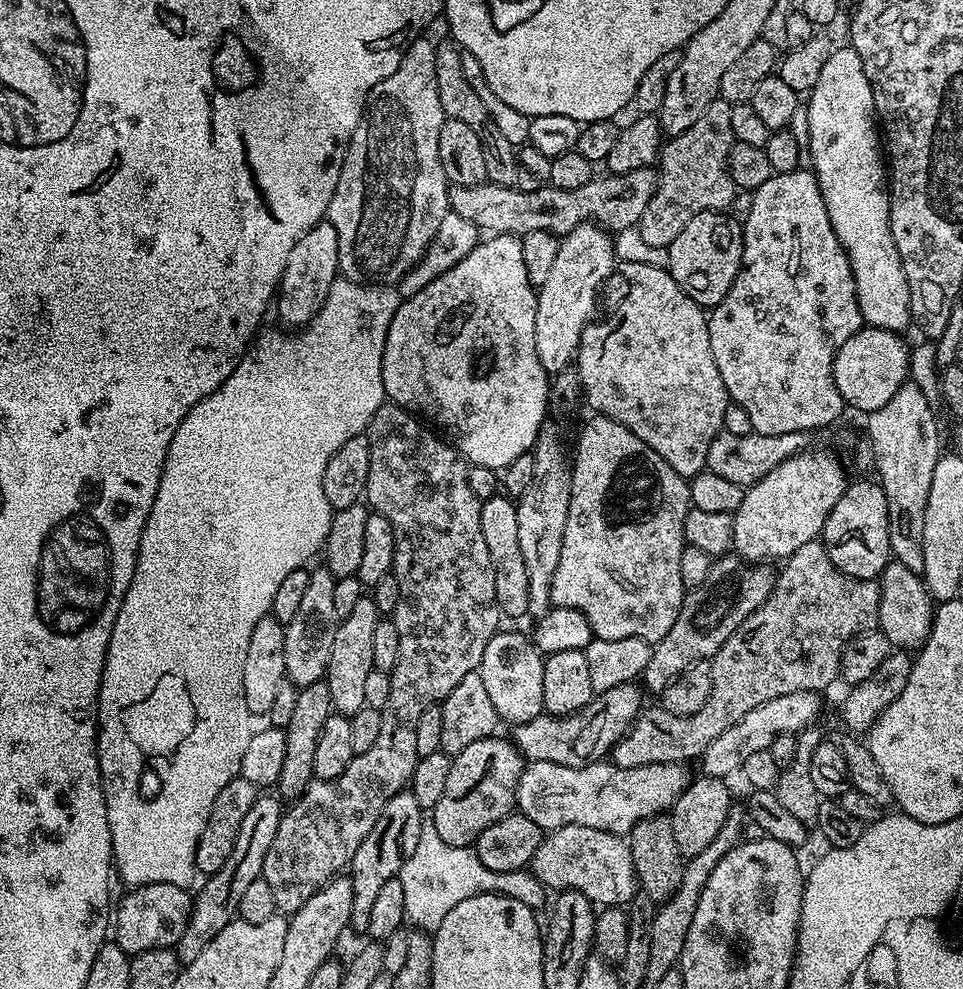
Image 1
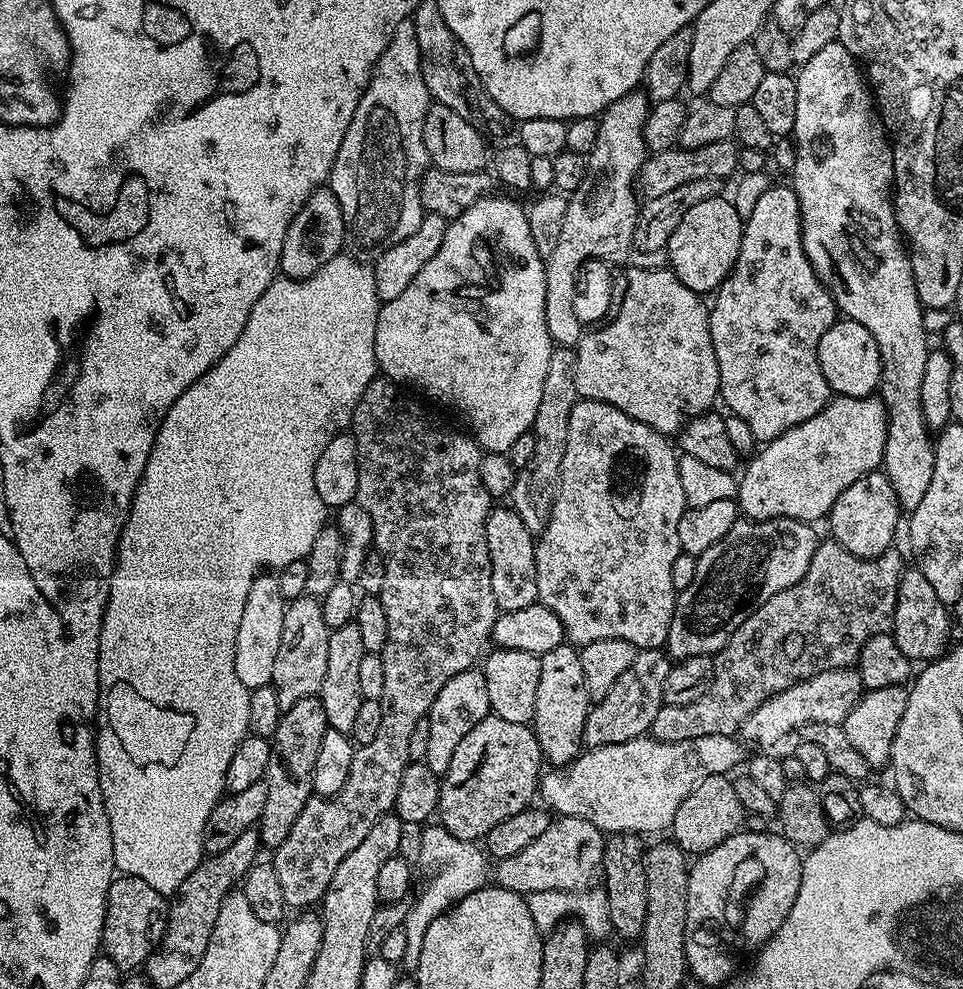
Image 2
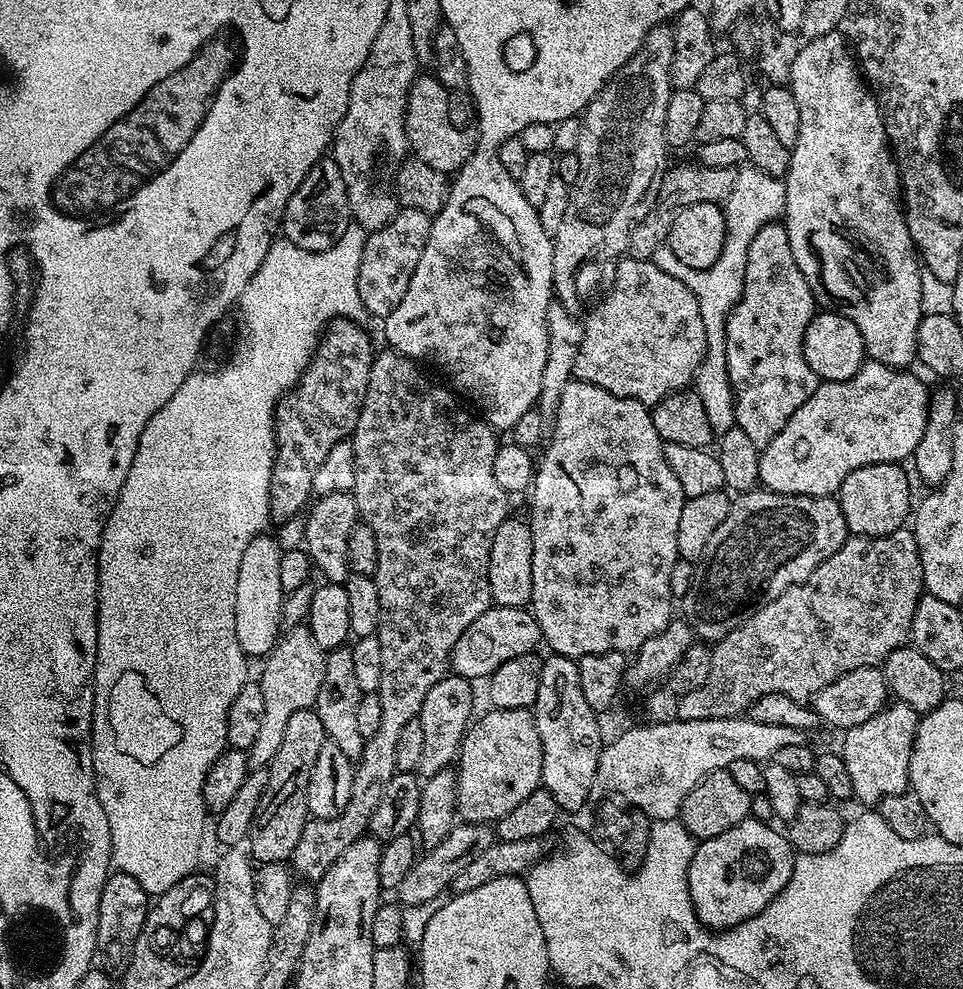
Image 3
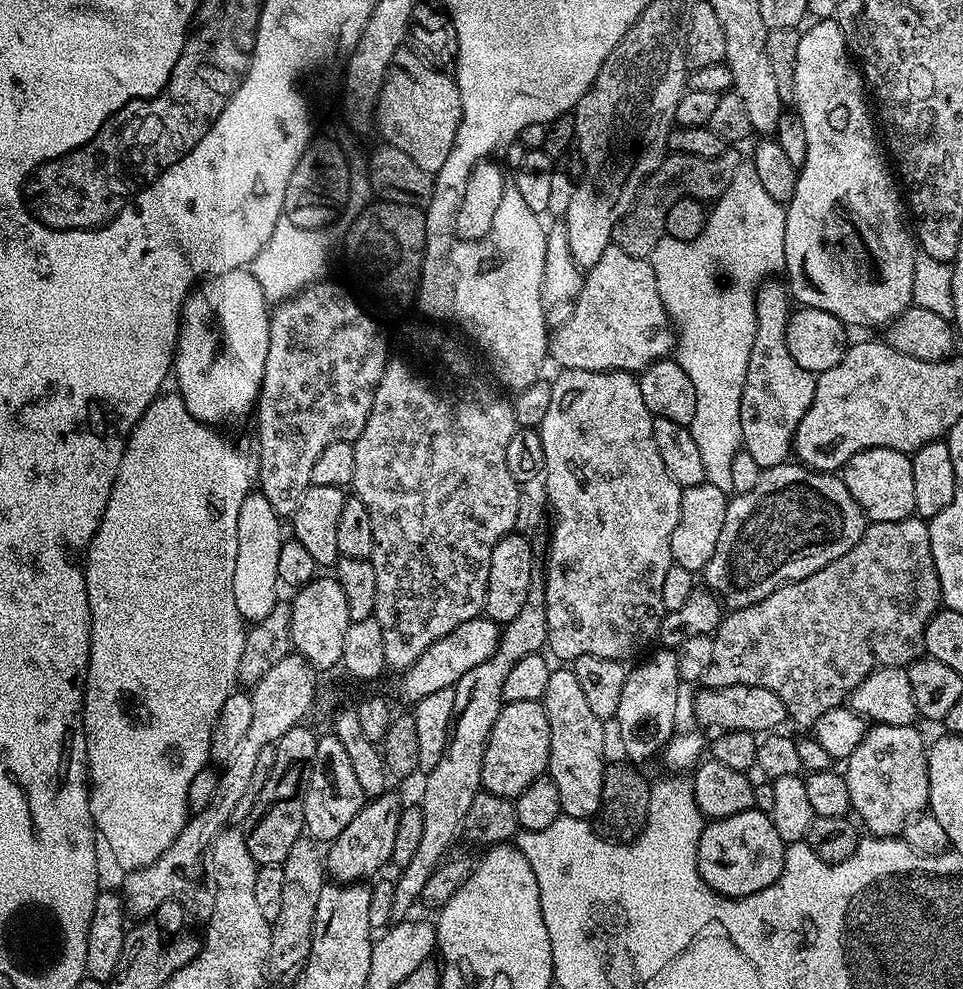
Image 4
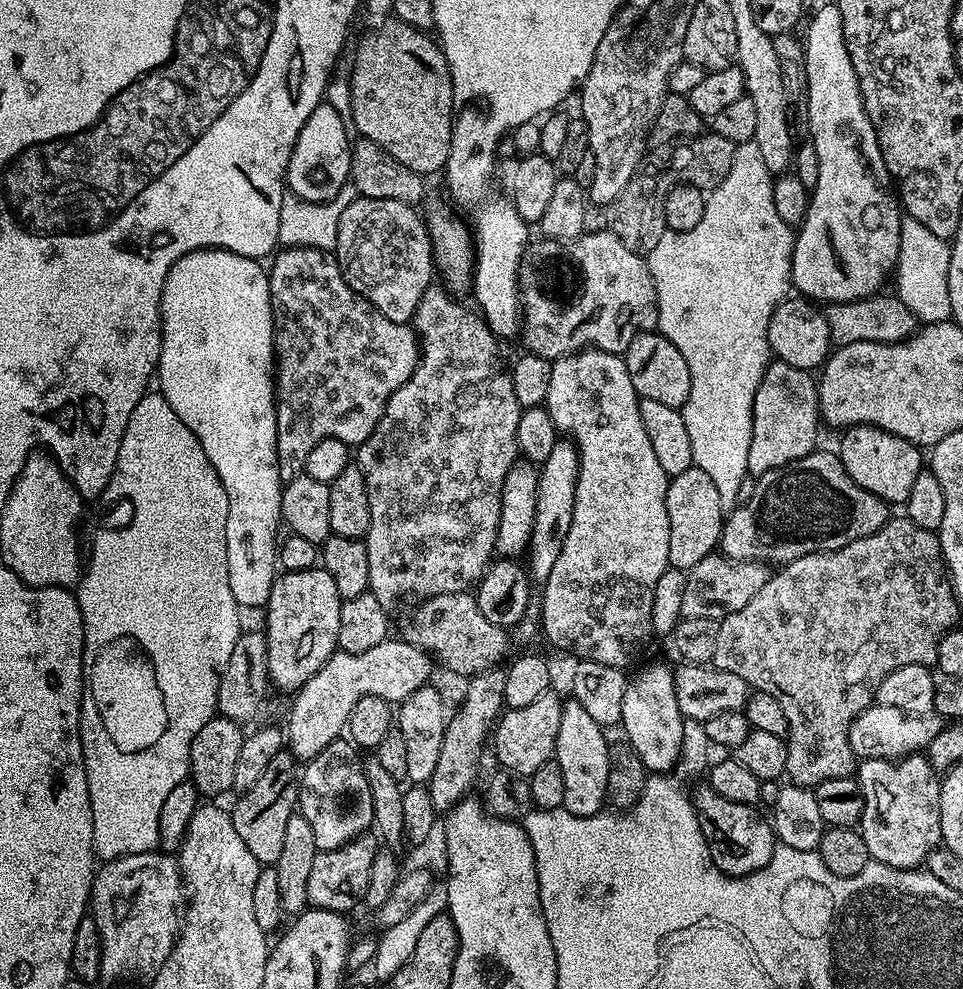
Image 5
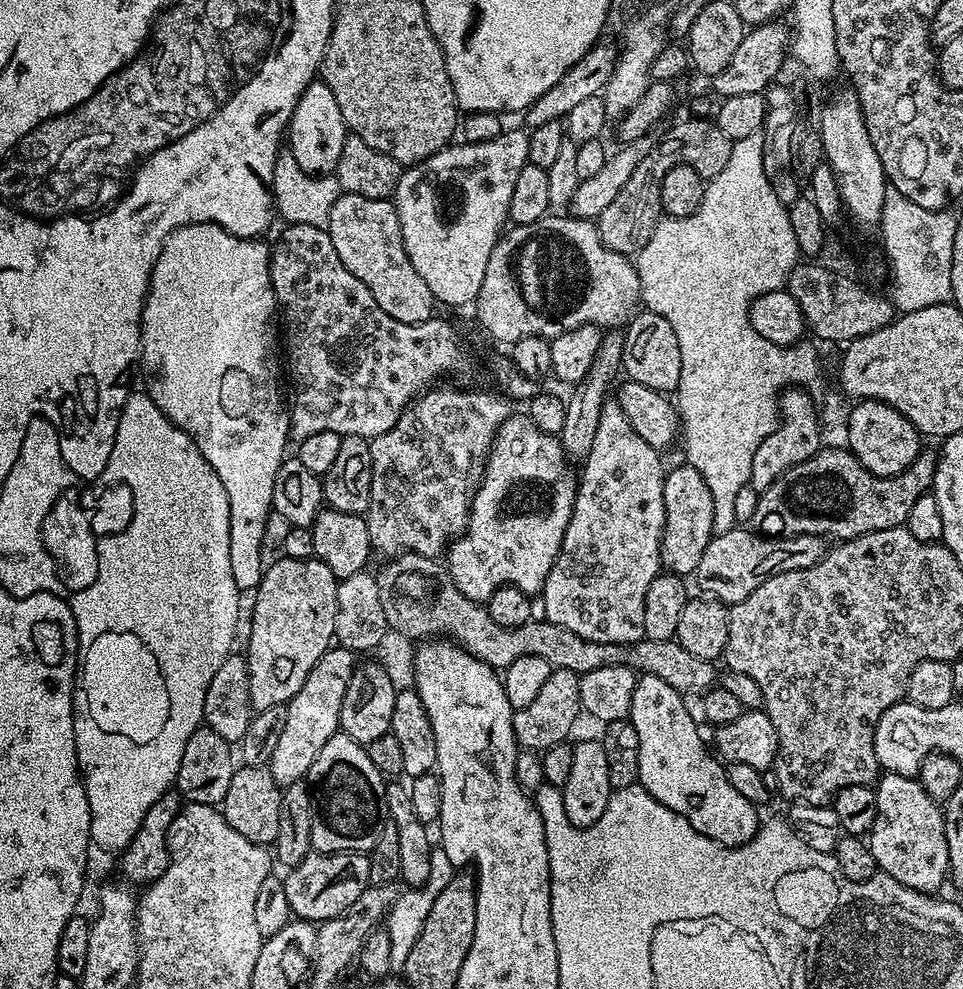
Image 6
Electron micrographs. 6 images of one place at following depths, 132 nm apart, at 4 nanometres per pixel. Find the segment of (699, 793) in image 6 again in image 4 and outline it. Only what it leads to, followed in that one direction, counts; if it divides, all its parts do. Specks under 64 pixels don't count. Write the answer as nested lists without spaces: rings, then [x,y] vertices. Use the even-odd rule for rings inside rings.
[[[663,646],[657,647],[653,656],[645,655],[637,668],[628,668],[626,686],[622,686],[622,698],[614,725],[620,731],[620,744],[629,761],[648,760],[659,753],[677,731],[676,707],[680,704],[682,681],[678,674],[678,658],[675,651]],[[757,808],[705,823],[698,838],[698,874],[719,896],[749,896],[770,886],[782,874],[785,843],[774,830],[771,815]]]

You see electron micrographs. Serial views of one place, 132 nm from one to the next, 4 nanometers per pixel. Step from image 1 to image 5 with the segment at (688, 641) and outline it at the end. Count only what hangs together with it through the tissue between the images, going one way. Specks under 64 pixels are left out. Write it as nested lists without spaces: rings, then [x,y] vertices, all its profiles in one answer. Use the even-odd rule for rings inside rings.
[[[817,450],[811,452],[808,456],[804,456],[801,460],[796,460],[793,464],[782,466],[778,470],[770,470],[766,474],[758,477],[754,486],[754,494],[745,504],[737,504],[732,509],[730,515],[724,521],[724,530],[720,534],[719,551],[727,556],[730,560],[739,560],[741,562],[767,562],[772,566],[783,566],[792,560],[802,558],[806,554],[814,554],[815,552],[833,552],[842,546],[846,546],[850,542],[854,542],[863,536],[874,534],[874,530],[878,530],[890,518],[890,506],[882,498],[878,498],[874,494],[870,494],[866,490],[862,490],[862,486],[858,486],[858,482],[854,482],[854,478],[850,478],[850,474],[846,474],[846,470],[842,466],[839,455],[835,451],[823,452]]]

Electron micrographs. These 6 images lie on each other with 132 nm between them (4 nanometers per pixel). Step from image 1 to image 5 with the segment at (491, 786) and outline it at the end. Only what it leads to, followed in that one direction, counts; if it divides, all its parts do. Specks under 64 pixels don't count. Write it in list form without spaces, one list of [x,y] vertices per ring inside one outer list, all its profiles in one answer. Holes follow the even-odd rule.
[[[550,690],[526,706],[507,709],[496,721],[494,729],[496,760],[500,763],[499,767],[517,777],[527,778],[534,774],[534,770],[538,770],[538,766],[553,759],[556,755],[558,726],[562,722],[563,705],[562,696],[559,696],[556,690]]]

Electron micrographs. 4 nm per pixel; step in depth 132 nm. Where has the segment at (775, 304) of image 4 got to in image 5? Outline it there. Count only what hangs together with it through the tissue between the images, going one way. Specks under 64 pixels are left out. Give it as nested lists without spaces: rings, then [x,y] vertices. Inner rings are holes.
[[[773,359],[754,394],[749,473],[758,478],[817,451],[816,431],[819,428],[822,428],[822,417],[817,377],[809,369]]]

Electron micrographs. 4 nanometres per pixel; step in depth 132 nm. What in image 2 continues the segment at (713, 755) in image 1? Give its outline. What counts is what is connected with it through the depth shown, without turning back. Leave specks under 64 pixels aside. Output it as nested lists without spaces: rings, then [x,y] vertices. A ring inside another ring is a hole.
[[[855,667],[835,668],[826,670],[822,674],[814,674],[778,694],[774,694],[754,714],[746,718],[746,722],[740,725],[739,739],[745,745],[757,744],[757,749],[772,750],[783,736],[795,733],[802,726],[810,722],[830,722],[831,724],[843,724],[846,714],[854,710],[854,706],[864,695],[866,689],[860,681],[860,673]]]

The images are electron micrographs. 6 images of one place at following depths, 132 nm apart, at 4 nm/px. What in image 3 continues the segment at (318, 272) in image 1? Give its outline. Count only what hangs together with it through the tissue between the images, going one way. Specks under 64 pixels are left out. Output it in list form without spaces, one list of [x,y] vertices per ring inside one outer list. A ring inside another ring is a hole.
[[[321,158],[314,166],[310,166],[310,174],[302,178],[298,190],[294,190],[286,206],[282,221],[283,239],[294,242],[294,246],[302,250],[330,250],[330,246],[334,246],[334,242],[346,234],[349,223],[346,182],[342,182],[342,170],[338,170],[335,160]]]

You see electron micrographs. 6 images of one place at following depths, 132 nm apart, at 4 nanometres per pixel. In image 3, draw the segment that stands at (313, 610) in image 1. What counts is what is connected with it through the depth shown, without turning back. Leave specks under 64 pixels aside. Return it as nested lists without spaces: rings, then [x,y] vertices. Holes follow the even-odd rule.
[[[307,623],[287,629],[276,641],[263,661],[264,669],[258,677],[263,699],[262,726],[258,729],[254,746],[247,749],[249,769],[267,768],[274,754],[278,754],[278,746],[282,746],[290,717],[298,714],[298,710],[306,710],[315,705],[318,690],[322,686],[322,674],[326,674],[325,655],[325,649],[314,642]]]

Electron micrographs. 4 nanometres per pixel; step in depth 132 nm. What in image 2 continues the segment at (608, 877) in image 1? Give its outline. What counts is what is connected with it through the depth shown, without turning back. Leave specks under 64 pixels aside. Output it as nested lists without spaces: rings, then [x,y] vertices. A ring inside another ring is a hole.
[[[556,816],[550,826],[546,826],[546,831],[536,839],[534,842],[530,842],[530,846],[526,846],[526,850],[518,850],[518,854],[510,854],[510,858],[502,858],[495,861],[494,867],[496,867],[496,876],[494,872],[494,880],[499,887],[510,890],[511,892],[519,892],[521,896],[528,897],[531,892],[579,892],[587,889],[589,885],[593,883],[592,879],[599,877],[602,872],[602,865],[604,862],[604,842],[606,836],[605,833],[600,831],[598,826],[594,826],[594,822],[586,822],[586,818],[574,818],[573,816]]]

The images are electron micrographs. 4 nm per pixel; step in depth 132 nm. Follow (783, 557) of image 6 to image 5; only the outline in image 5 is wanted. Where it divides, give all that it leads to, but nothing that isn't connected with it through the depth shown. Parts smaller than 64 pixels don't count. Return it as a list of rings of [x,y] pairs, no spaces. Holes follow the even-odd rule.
[[[713,554],[702,558],[698,566],[687,569],[686,594],[682,597],[683,618],[710,618],[717,622],[734,610],[742,610],[762,586],[766,586],[770,568],[764,562],[741,562],[730,560],[723,554]]]

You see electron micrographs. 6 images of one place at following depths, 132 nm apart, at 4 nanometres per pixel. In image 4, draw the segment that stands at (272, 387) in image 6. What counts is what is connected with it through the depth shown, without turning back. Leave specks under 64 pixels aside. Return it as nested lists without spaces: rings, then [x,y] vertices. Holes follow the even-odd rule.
[[[235,268],[222,273],[220,276],[213,276],[207,282],[201,283],[198,290],[193,291],[188,303],[184,306],[180,322],[180,337],[176,343],[176,359],[174,361],[174,384],[176,380],[177,386],[180,387],[177,388],[178,394],[186,402],[186,410],[190,410],[194,419],[202,421],[203,424],[224,426],[220,424],[228,424],[231,420],[240,420],[247,412],[249,415],[253,411],[256,397],[259,396],[262,386],[262,374],[266,370],[266,350],[270,346],[269,315],[270,302],[262,294],[262,286],[258,286],[258,282],[252,277],[251,271],[244,268]],[[250,494],[242,502],[242,510],[238,514],[238,562],[234,562],[234,606],[238,606],[238,614],[246,622],[255,622],[266,618],[270,610],[278,603],[278,550],[282,543],[280,536],[282,518],[274,514],[268,499],[261,494]]]

